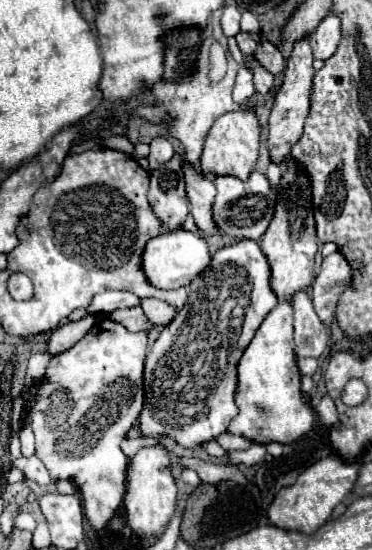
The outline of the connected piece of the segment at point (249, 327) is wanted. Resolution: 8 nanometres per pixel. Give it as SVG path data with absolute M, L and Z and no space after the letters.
M237 241L213 253L209 267L199 273L189 285L189 297L177 317L165 325L159 339L147 353L145 361L145 405L139 417L141 433L145 437L171 437L179 445L195 449L205 441L217 439L225 433L231 419L239 413L235 403L237 393L237 365L251 343L255 331L267 313L279 303L271 289L271 267L257 241Z

